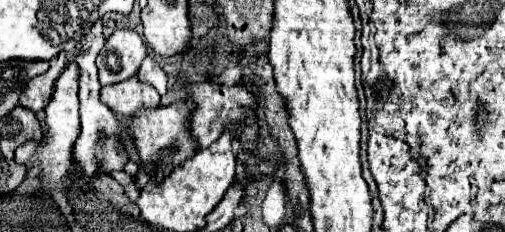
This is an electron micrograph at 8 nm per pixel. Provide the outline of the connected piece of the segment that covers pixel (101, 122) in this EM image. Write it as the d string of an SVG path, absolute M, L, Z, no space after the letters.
M98 19L96 25L92 25L92 29L86 33L86 37L80 39L74 55L70 57L68 63L76 63L78 65L78 73L80 73L80 137L74 145L76 157L78 157L78 171L82 173L80 183L86 185L92 177L96 177L100 171L102 173L110 173L110 171L122 171L124 163L126 163L126 151L124 155L116 153L116 147L120 145L120 125L118 119L114 117L114 113L100 101L100 83L98 83L98 69L96 69L96 55L104 45L104 37L102 37L102 27L104 27L104 19Z

